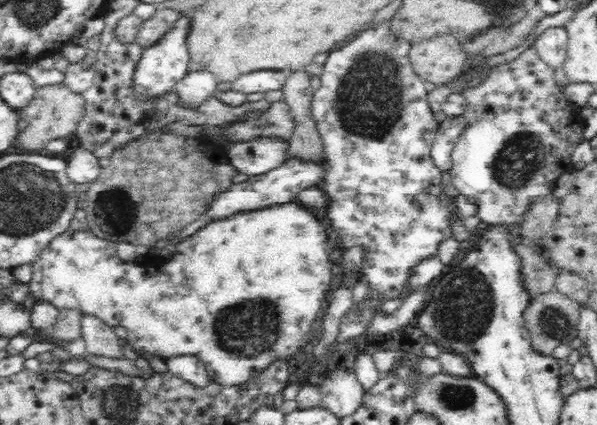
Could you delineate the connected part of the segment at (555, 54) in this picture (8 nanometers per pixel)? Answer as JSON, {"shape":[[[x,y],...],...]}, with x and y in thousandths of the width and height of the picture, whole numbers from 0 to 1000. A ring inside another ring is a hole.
{"shape":[[[920,64],[913,68],[888,111],[898,120],[910,148],[926,162],[943,160],[948,141],[951,78],[946,64]]]}

